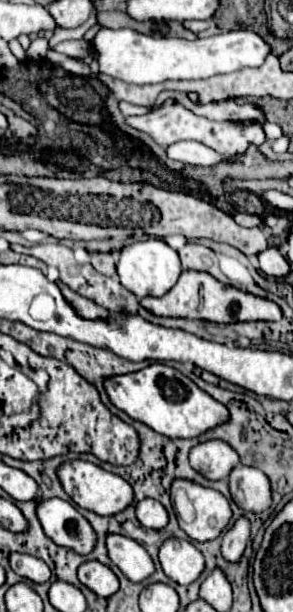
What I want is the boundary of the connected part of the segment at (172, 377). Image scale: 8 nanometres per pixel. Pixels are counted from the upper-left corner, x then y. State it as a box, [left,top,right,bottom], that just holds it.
[104,362,230,438]

